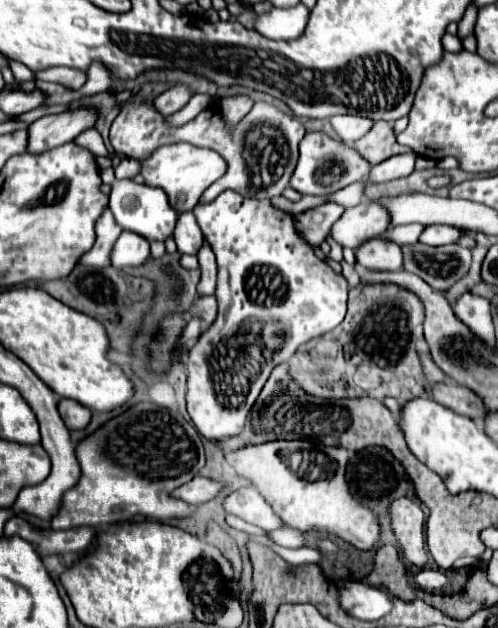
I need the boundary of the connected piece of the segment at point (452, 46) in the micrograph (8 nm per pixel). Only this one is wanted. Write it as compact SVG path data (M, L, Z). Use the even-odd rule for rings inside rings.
M446 33L444 39L442 39L442 45L444 45L444 51L448 51L448 53L458 53L458 51L462 51L462 41L460 41L458 35Z

